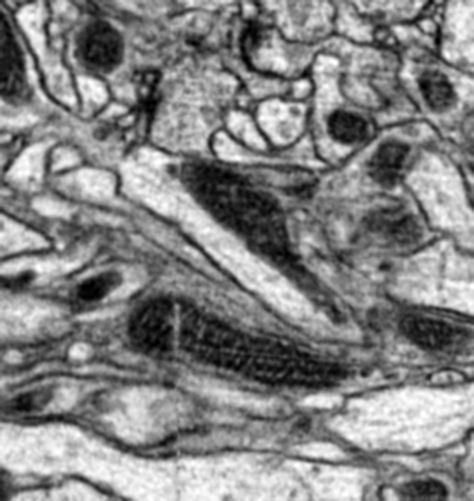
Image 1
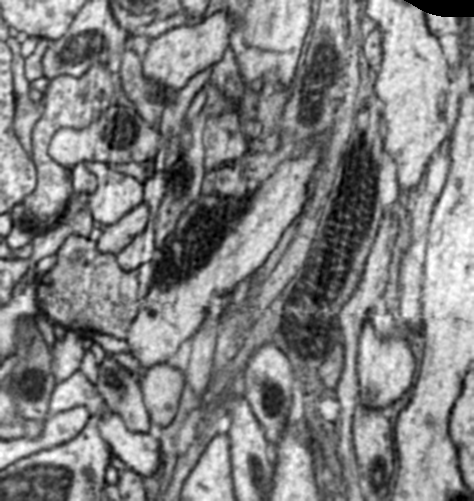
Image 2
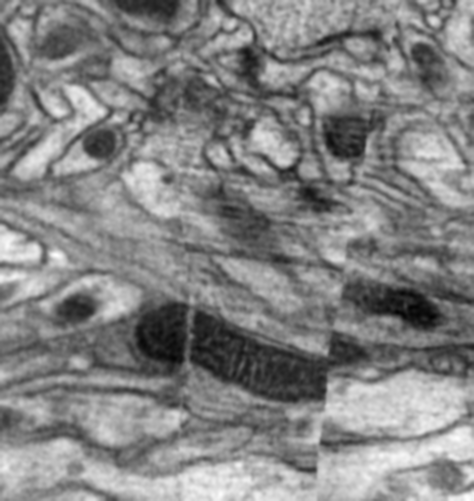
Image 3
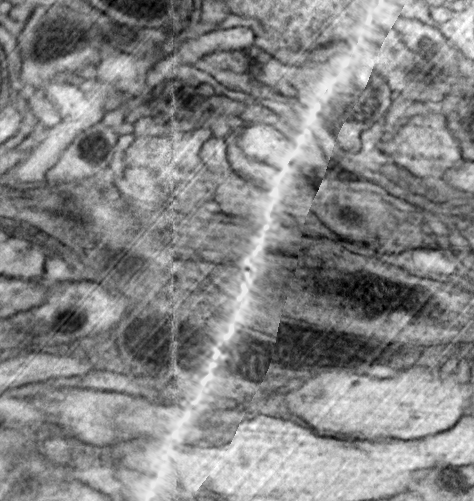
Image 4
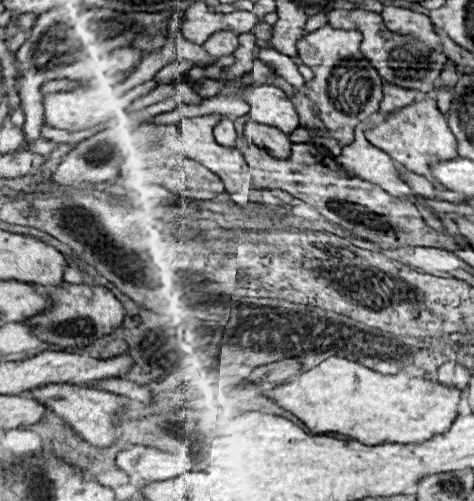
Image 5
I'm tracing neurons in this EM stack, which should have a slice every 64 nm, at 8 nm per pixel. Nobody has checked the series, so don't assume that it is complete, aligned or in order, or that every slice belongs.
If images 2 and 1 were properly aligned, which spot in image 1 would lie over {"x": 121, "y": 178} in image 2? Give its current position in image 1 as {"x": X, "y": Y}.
{"x": 296, "y": 126}

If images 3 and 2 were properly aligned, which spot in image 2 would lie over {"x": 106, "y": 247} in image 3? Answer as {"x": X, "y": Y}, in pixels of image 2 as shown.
{"x": 219, "y": 379}

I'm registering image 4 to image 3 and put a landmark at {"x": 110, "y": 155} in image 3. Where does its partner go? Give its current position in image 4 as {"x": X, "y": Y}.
{"x": 104, "y": 161}

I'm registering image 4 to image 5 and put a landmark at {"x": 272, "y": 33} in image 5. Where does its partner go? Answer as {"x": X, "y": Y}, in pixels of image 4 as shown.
{"x": 265, "y": 72}

